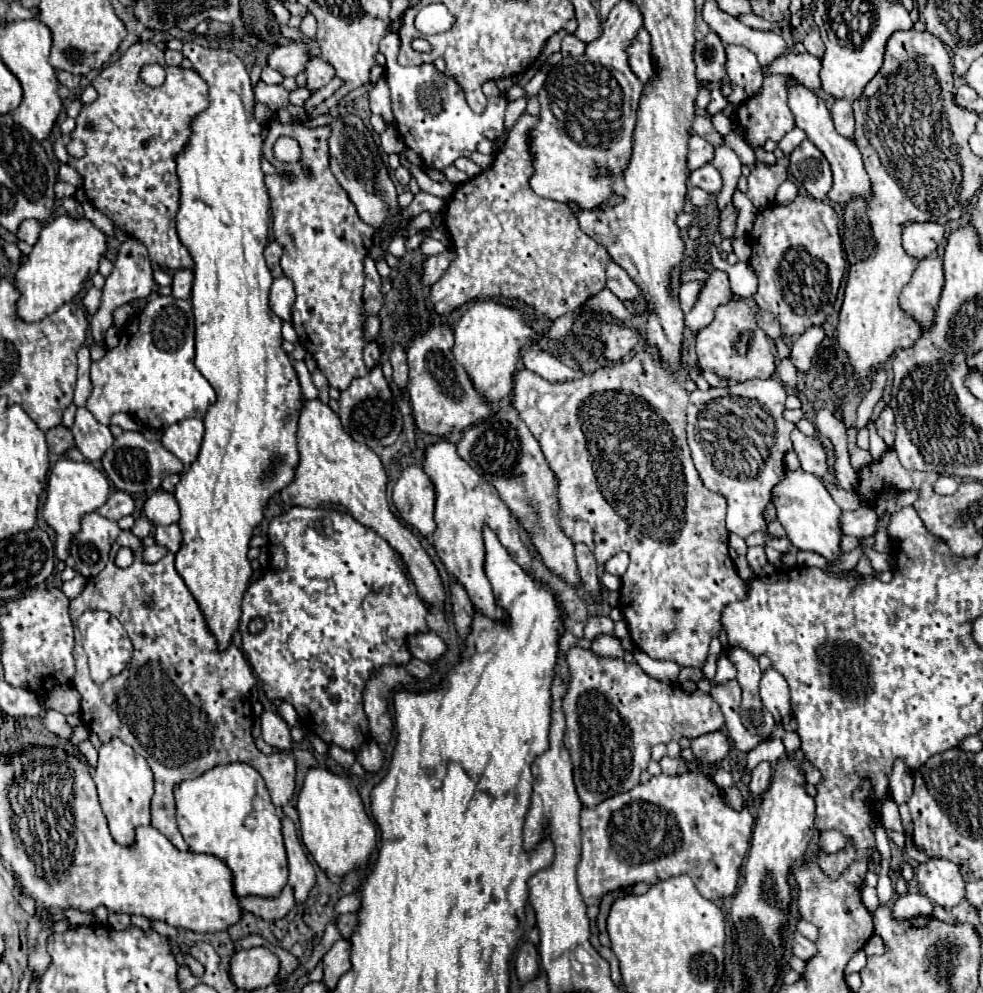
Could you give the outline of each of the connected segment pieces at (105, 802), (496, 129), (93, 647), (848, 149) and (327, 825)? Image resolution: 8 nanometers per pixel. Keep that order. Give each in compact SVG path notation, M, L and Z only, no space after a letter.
M113 738L99 750L99 762L95 766L93 780L97 784L99 802L103 814L109 822L109 830L115 842L131 844L135 840L135 828L149 824L149 802L153 796L153 772L143 756L139 756L131 746Z
M389 32L381 40L379 52L385 54L385 58L387 58L385 78L391 88L395 126L397 126L405 146L411 148L415 154L419 154L427 168L443 170L443 168L451 166L457 158L469 156L471 152L475 152L475 148L481 140L485 140L485 138L495 140L501 136L501 132L505 128L503 114L507 108L507 98L499 92L499 88L493 80L483 84L483 94L487 96L487 108L481 114L475 114L469 108L461 86L455 80L451 80L449 76L437 72L433 64L401 66L397 62L399 36L395 32Z
M103 610L85 612L78 619L78 630L83 636L83 646L85 646L85 652L89 658L89 670L91 670L93 682L101 684L107 678L119 674L127 666L127 662L131 660L133 644L131 644L127 632L123 630L121 622L115 616L111 616L109 612L103 612Z
M789 76L787 80L787 100L789 100L789 108L795 116L795 124L807 134L807 138L825 154L827 162L831 164L831 170L833 170L833 188L829 190L827 198L833 200L833 202L839 202L839 204L845 204L847 200L853 200L855 196L863 196L863 198L869 198L871 194L871 184L869 184L869 176L865 172L865 166L863 166L863 160L861 160L861 152L859 148L845 136L837 134L837 130L833 128L833 122L831 122L831 114L825 106L825 100L819 98L815 92L811 92L807 86L803 86L801 82L793 82L793 78Z
M319 766L309 768L299 790L297 812L303 844L329 876L345 876L353 868L367 864L377 844L377 830L365 814L357 786L349 776L341 776Z

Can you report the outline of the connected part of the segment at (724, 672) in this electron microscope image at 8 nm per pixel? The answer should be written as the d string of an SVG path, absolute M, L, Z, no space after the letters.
M723 656L723 658L719 658L719 662L717 662L717 674L715 674L715 678L711 680L711 684L713 684L713 686L721 686L721 684L725 684L727 680L733 680L735 676L737 676L737 672L735 672L733 664Z

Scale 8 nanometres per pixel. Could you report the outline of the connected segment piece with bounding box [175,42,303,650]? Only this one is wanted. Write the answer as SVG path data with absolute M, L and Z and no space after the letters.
M185 42L183 44L183 56L191 60L193 70L207 82L209 86L209 106L207 110L199 112L193 120L191 120L191 136L185 144L185 148L181 150L181 154L177 156L177 176L181 182L181 206L177 212L177 234L181 244L189 250L191 258L193 258L193 288L191 288L191 304L193 304L193 316L195 316L195 368L211 382L211 386L217 392L217 402L207 410L205 414L205 436L203 436L203 444L199 450L197 460L191 464L189 472L185 472L181 476L181 482L175 488L175 498L179 502L181 508L181 520L179 520L179 528L183 532L183 544L179 548L179 552L175 554L175 568L179 572L179 576L185 580L189 592L193 594L193 598L197 600L203 616L205 616L205 624L209 628L209 632L215 636L217 640L217 650L225 650L231 640L233 634L239 628L239 618L241 618L241 598L249 586L249 578L253 574L251 564L247 560L247 550L249 550L249 540L253 534L253 528L261 522L263 518L263 508L269 500L269 496L281 492L281 488L285 488L295 474L295 464L299 462L299 452L297 452L297 420L299 420L299 404L301 404L301 386L297 380L297 374L291 366L289 356L283 352L281 348L281 320L273 314L273 310L269 308L269 288L273 282L273 276L265 264L263 258L263 250L267 246L267 234L269 234L269 194L263 182L263 170L261 170L261 124L255 120L253 116L253 106L255 106L255 94L253 94L253 86L249 82L249 72L243 64L243 60L225 48L209 48L209 46L201 46L197 42Z

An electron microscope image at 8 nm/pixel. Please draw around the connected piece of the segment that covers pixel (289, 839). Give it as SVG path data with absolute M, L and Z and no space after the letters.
M283 818L283 838L287 848L287 858L289 858L289 886L295 892L295 902L303 904L307 900L309 890L315 884L315 870L309 864L305 848L297 838L295 826L289 818Z

